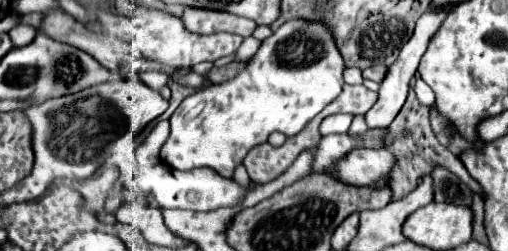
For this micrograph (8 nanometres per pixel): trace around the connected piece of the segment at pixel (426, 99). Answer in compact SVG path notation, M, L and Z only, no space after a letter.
M421 78L416 80L413 89L422 105L431 107L435 103L434 92Z

